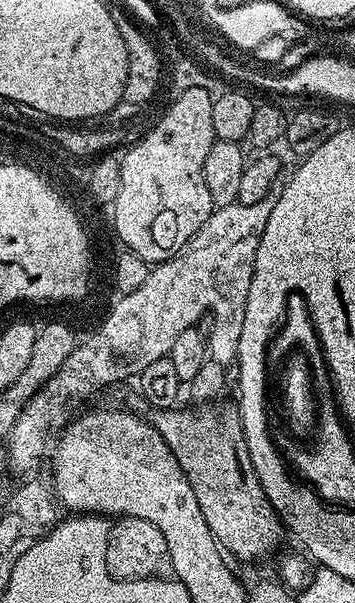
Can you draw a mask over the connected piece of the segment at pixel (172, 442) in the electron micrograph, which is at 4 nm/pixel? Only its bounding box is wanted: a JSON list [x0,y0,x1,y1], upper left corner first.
[150,404,284,560]

